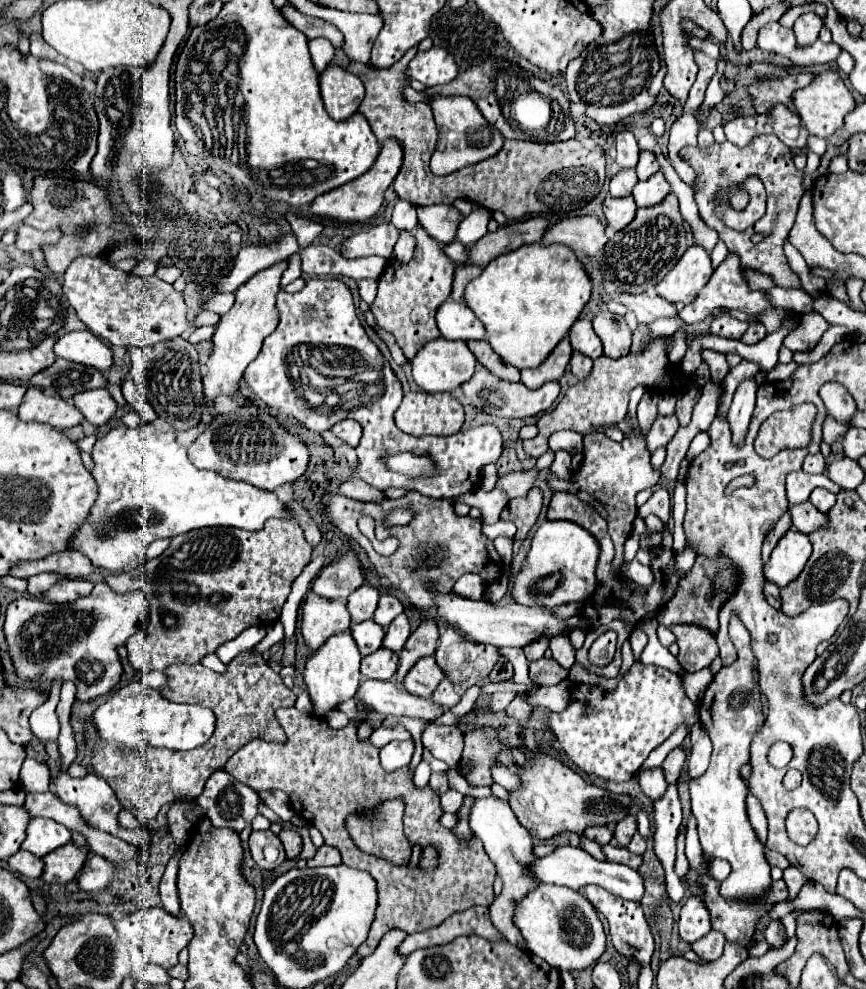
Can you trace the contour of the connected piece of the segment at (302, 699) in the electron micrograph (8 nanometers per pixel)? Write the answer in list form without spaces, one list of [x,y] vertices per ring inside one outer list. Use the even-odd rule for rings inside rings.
[[[303,689],[298,695],[294,707],[305,713],[310,713],[312,709],[312,703],[310,700],[307,689]]]

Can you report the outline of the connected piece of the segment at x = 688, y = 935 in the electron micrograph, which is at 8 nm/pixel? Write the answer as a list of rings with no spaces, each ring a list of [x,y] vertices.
[[[687,898],[687,902],[681,908],[681,916],[679,916],[679,936],[687,944],[693,944],[699,938],[703,938],[709,930],[711,930],[709,912],[707,912],[703,900]]]

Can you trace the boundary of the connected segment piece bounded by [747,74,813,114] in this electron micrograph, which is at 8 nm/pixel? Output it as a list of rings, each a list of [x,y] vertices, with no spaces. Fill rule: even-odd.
[[[793,74],[787,78],[767,78],[767,80],[757,80],[747,86],[747,94],[751,96],[751,104],[757,114],[769,112],[769,108],[777,102],[789,104],[791,102],[791,92],[805,88],[813,80],[813,74]]]

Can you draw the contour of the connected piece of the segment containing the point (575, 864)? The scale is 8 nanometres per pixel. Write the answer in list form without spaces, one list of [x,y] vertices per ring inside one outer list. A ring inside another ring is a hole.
[[[557,846],[545,858],[533,860],[529,870],[531,870],[531,876],[537,882],[545,882],[545,884],[567,886],[567,888],[573,888],[573,890],[581,890],[583,886],[595,884],[595,886],[601,886],[601,888],[609,890],[611,894],[615,894],[619,898],[625,898],[625,900],[641,900],[641,896],[643,896],[643,878],[637,870],[633,870],[629,866],[623,866],[623,864],[599,862],[591,854],[587,854],[583,848]]]

